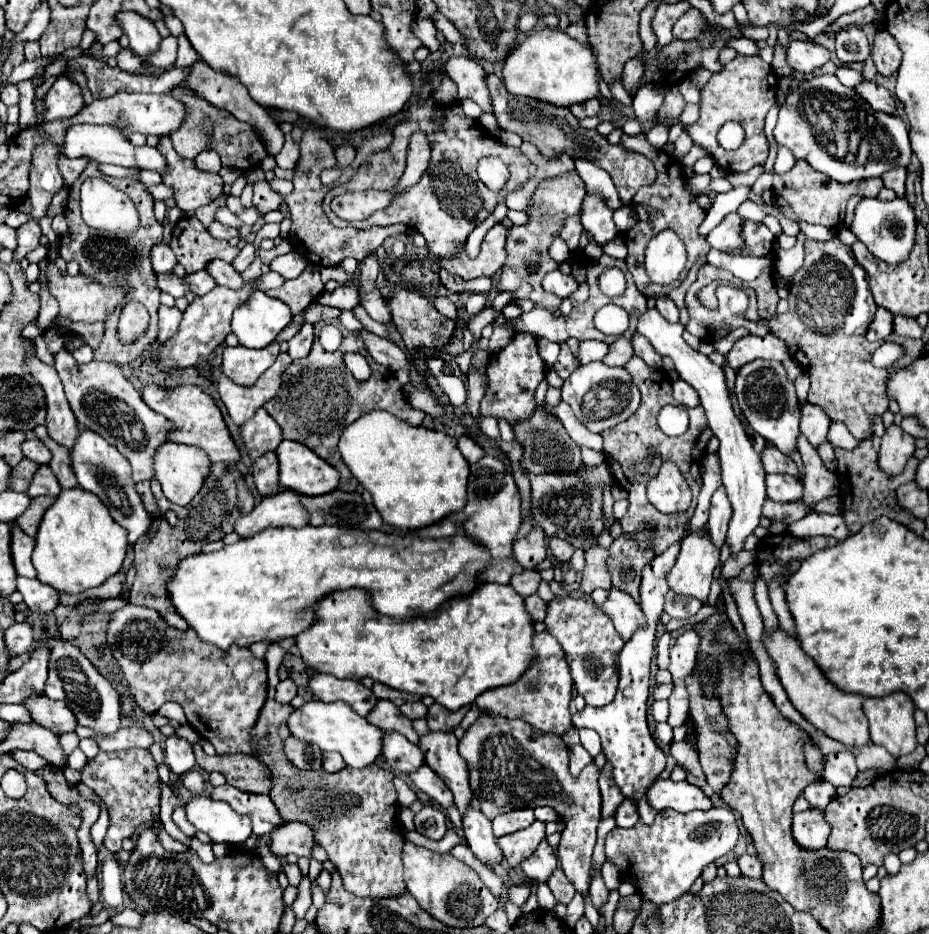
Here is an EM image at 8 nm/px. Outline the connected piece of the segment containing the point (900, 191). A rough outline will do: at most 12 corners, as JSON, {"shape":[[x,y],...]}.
{"shape":[[893,168],[881,176],[897,196],[905,194],[905,168]]}

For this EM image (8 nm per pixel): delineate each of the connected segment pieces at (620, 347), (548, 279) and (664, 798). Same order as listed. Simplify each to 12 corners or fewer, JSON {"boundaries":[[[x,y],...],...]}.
{"boundaries":[[[619,338],[603,364],[623,366],[633,356],[631,342]],[[559,270],[543,278],[543,288],[551,294],[567,298],[577,290],[573,276]],[[657,778],[645,796],[655,810],[709,810],[701,788]]]}

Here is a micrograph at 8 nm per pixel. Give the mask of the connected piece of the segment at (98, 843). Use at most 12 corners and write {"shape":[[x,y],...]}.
{"shape":[[101,804],[101,816],[91,828],[97,850],[103,846],[107,824],[107,808]]}

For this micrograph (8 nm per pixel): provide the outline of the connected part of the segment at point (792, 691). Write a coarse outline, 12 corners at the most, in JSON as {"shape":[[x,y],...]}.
{"shape":[[777,628],[763,646],[791,704],[829,738],[869,742],[863,696],[839,692]]}

